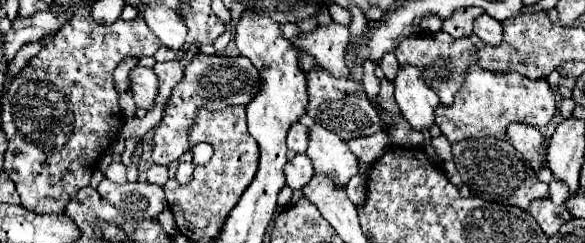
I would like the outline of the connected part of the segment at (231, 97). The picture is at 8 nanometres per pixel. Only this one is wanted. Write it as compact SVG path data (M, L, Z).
M198 53L184 71L184 79L172 89L170 103L164 111L162 121L156 127L152 143L152 159L156 165L168 166L191 149L188 145L188 127L192 125L198 107L224 109L228 105L248 105L258 87L258 75L250 59L222 57L222 55L202 55Z

